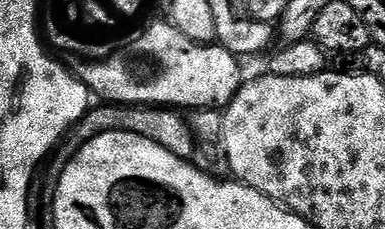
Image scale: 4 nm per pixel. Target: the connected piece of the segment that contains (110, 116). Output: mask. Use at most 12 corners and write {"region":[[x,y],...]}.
{"region":[[156,107],[90,108],[48,162],[61,177],[100,133],[156,141],[178,159],[193,153],[180,112]]}

